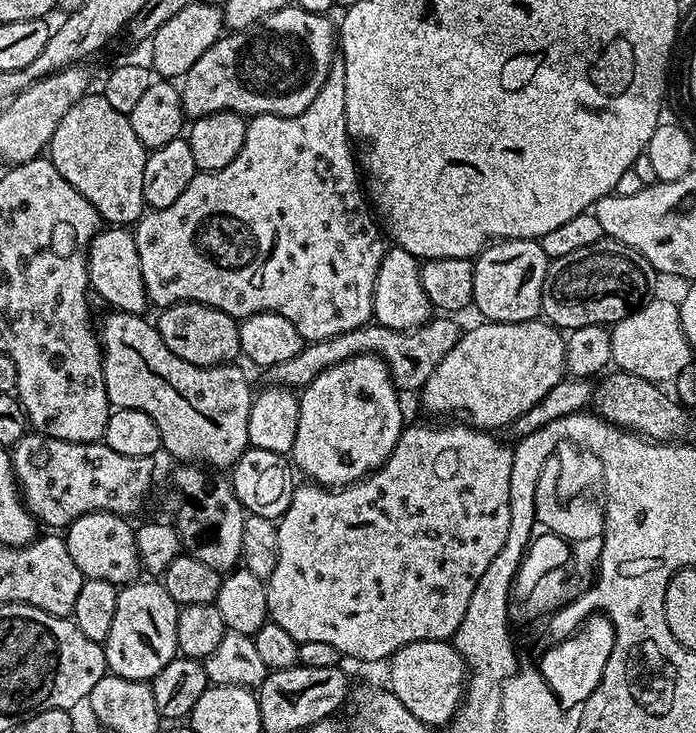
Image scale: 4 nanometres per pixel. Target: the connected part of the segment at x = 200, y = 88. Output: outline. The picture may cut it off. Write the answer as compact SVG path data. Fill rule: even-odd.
M297 8L274 10L263 16L257 24L251 24L241 32L229 31L213 42L210 50L190 66L190 70L179 85L180 101L185 117L209 116L219 112L238 112L245 118L274 114L275 116L297 116L318 98L318 90L330 74L330 66L338 52L338 28L328 21L327 15L310 14Z

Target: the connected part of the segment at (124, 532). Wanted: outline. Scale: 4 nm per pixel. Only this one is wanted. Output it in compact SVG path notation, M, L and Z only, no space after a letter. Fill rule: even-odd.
M87 512L69 524L64 544L74 558L74 566L89 580L105 580L117 586L133 583L141 575L136 528L125 517L113 512Z

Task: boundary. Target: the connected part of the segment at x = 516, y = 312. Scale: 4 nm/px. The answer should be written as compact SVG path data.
M498 240L489 243L484 251L475 257L472 273L474 274L474 294L472 302L475 311L480 311L485 321L493 324L513 324L535 320L541 315L542 282L546 278L549 266L548 255L542 250L539 240Z

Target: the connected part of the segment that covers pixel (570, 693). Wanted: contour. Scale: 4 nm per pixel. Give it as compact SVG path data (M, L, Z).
M596 614L591 618L592 630L580 630L566 640L549 645L538 660L544 683L551 686L565 710L573 710L587 703L590 694L600 685L602 670L606 670L606 662L611 658L615 646L616 637L612 635L613 626L609 624L607 615Z

